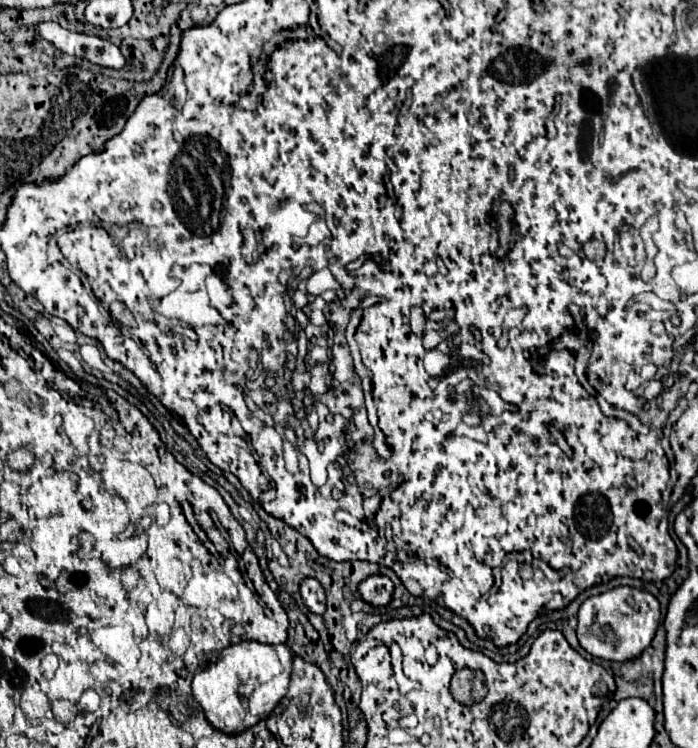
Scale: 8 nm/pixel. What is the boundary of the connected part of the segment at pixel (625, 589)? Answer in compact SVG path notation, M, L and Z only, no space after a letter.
M619 586L597 596L589 596L581 604L577 638L585 648L585 652L589 652L591 656L625 662L629 658L639 656L651 644L659 620L661 620L661 606L651 592L631 586Z

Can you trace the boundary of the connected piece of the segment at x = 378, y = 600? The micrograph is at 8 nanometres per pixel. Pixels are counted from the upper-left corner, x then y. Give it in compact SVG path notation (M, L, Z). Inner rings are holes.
M369 576L359 584L359 594L373 606L387 606L391 602L393 584L387 576Z

